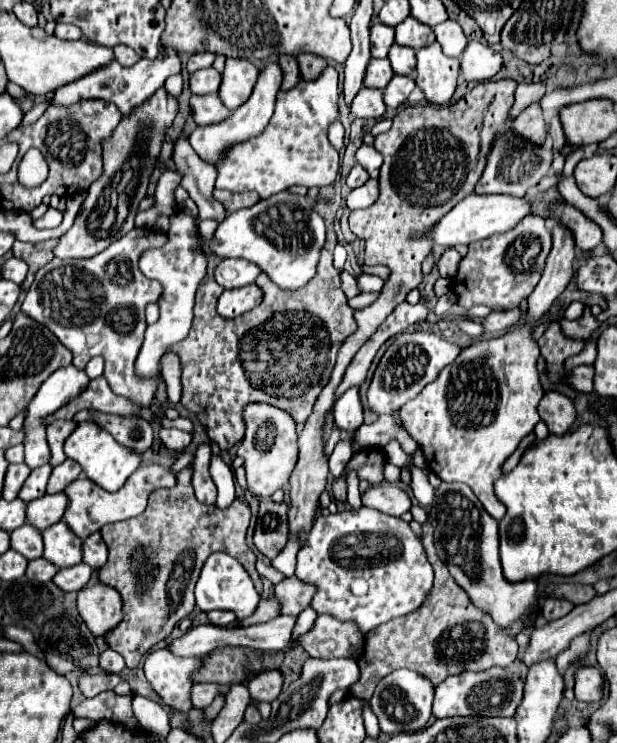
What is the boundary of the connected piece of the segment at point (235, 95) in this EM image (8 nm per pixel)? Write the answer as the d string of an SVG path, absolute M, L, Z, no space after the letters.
M229 57L225 61L225 71L221 73L221 87L219 87L219 97L223 105L231 111L241 107L251 95L257 75L259 69L251 61Z

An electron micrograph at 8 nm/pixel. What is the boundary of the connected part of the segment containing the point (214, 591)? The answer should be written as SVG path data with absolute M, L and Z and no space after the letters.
M217 551L203 565L201 577L195 585L195 599L197 599L197 607L202 607L203 612L231 610L237 613L237 619L245 619L255 611L259 603L259 593L255 591L253 581L249 573L245 571L245 567L237 559L233 559L229 553Z

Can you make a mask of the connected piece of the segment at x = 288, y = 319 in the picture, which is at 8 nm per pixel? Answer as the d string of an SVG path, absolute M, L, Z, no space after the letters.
M325 248L321 250L319 273L311 283L307 283L307 287L299 291L279 291L275 289L275 283L269 283L267 275L263 273L259 275L257 285L265 293L263 303L241 317L223 319L216 311L223 287L215 280L201 283L197 289L195 319L189 335L167 349L167 353L175 353L181 361L181 405L195 413L195 417L207 427L209 439L213 439L223 451L231 449L243 439L243 407L249 403L269 403L279 407L287 411L297 425L303 425L313 411L319 391L327 385L331 367L335 365L335 355L343 345L343 339L347 339L357 329L353 309L347 305L347 297L341 289L341 269L333 265L333 256Z

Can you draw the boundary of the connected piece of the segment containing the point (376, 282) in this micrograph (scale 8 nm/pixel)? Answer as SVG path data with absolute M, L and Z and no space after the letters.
M363 273L357 277L357 281L359 281L361 291L381 291L381 287L383 287L383 279L377 275L365 275Z

